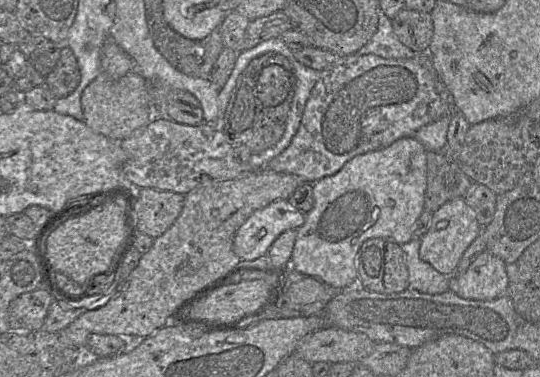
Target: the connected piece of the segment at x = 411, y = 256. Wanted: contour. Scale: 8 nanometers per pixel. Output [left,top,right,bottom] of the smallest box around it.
[400,238,449,294]

